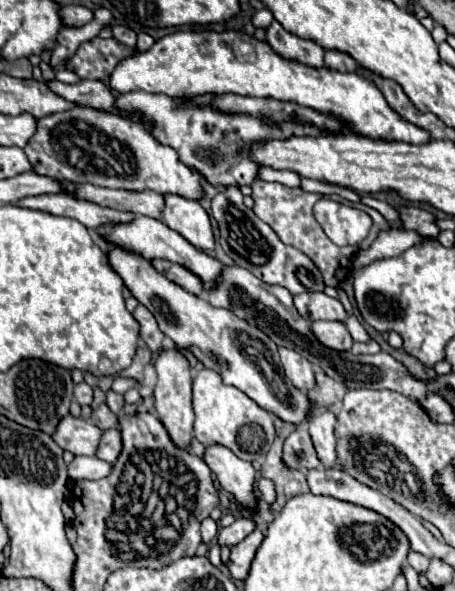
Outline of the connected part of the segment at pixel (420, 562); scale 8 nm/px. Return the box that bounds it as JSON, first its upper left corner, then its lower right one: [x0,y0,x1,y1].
[408,552,430,574]

